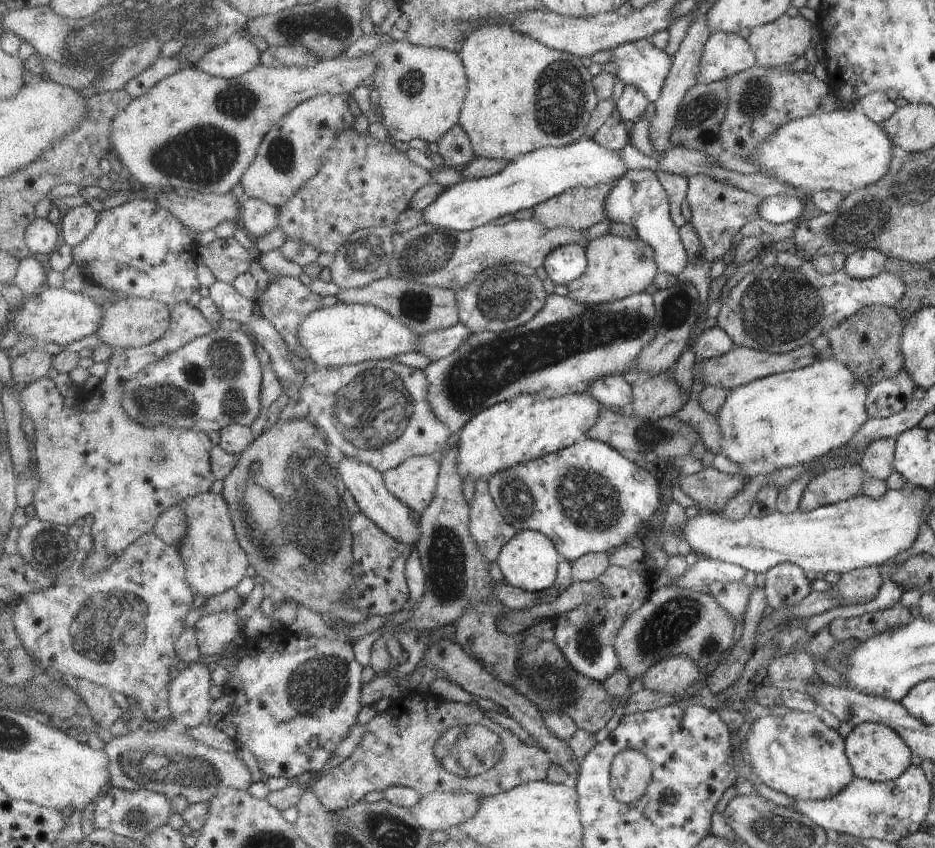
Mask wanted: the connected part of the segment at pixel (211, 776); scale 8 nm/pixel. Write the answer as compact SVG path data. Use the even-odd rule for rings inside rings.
M136 730L122 737L116 737L103 749L108 757L108 770L114 787L126 790L147 790L163 794L173 800L177 796L187 799L189 805L208 802L212 797L225 793L227 789L248 791L252 786L249 768L234 753L215 750L186 734L176 734L167 730L145 732Z

